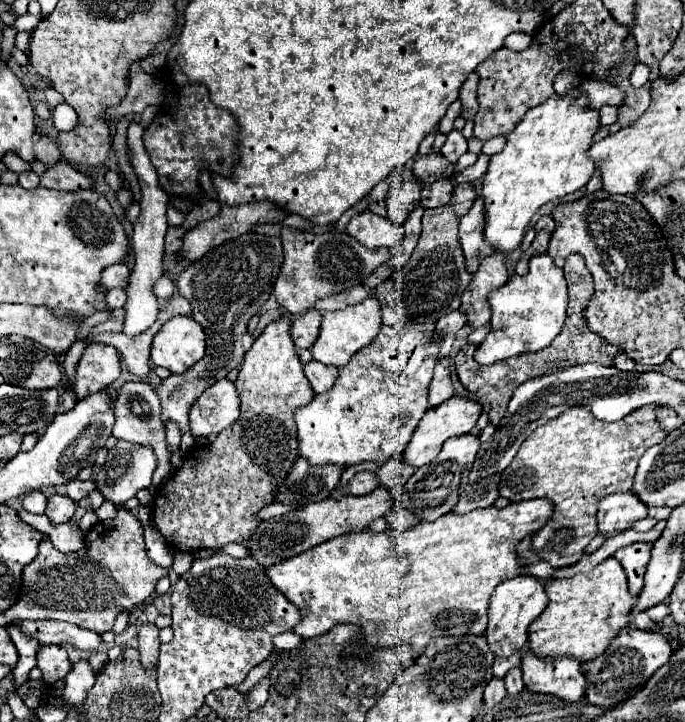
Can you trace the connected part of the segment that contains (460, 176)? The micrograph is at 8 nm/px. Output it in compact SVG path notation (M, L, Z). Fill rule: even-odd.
M479 155L479 161L477 161L475 165L471 165L471 167L467 167L465 171L453 175L451 181L453 181L455 185L465 183L465 181L467 181L467 183L473 183L473 181L477 181L477 179L481 179L481 177L485 175L485 171L487 171L487 163L489 163L489 157L487 157L487 155Z

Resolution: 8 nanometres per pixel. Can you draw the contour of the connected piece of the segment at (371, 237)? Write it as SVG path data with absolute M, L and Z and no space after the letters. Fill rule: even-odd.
M363 211L355 215L349 225L347 233L353 235L365 247L397 247L403 239L403 227L391 223L387 217L381 217L371 211Z

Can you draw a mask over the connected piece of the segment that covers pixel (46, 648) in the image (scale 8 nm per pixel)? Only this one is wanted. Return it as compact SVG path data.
M41 645L37 653L37 667L43 673L45 683L55 683L63 679L71 671L71 663L67 659L67 651L63 645Z

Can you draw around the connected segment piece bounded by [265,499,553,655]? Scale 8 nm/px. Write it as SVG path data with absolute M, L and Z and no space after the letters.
M531 499L509 503L503 509L477 509L467 515L447 513L437 521L423 521L417 527L397 533L387 529L373 533L369 529L361 535L341 535L313 547L297 557L285 559L267 567L271 583L295 603L301 611L301 623L293 633L311 639L327 633L339 623L355 623L363 629L363 645L367 647L395 647L409 643L415 655L421 655L431 637L439 635L483 635L487 629L487 607L493 589L509 577L523 573L523 563L517 557L517 545L527 535L535 535L553 513L549 499Z

